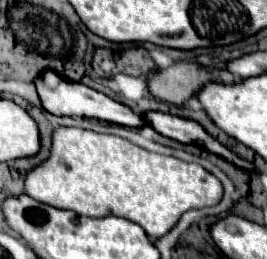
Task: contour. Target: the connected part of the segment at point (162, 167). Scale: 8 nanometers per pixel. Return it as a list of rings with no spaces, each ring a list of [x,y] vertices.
[[[60,127],[54,131],[54,137],[52,137],[50,159],[44,165],[32,169],[32,173],[28,175],[26,193],[40,203],[48,203],[56,209],[70,209],[70,211],[76,211],[78,215],[124,217],[128,221],[142,225],[148,237],[160,239],[180,221],[182,213],[190,209],[218,205],[224,191],[222,191],[222,183],[198,163],[186,163],[176,157],[146,151],[142,147],[136,147],[128,139],[122,139],[116,135],[100,135],[88,129],[76,129],[76,127]]]

